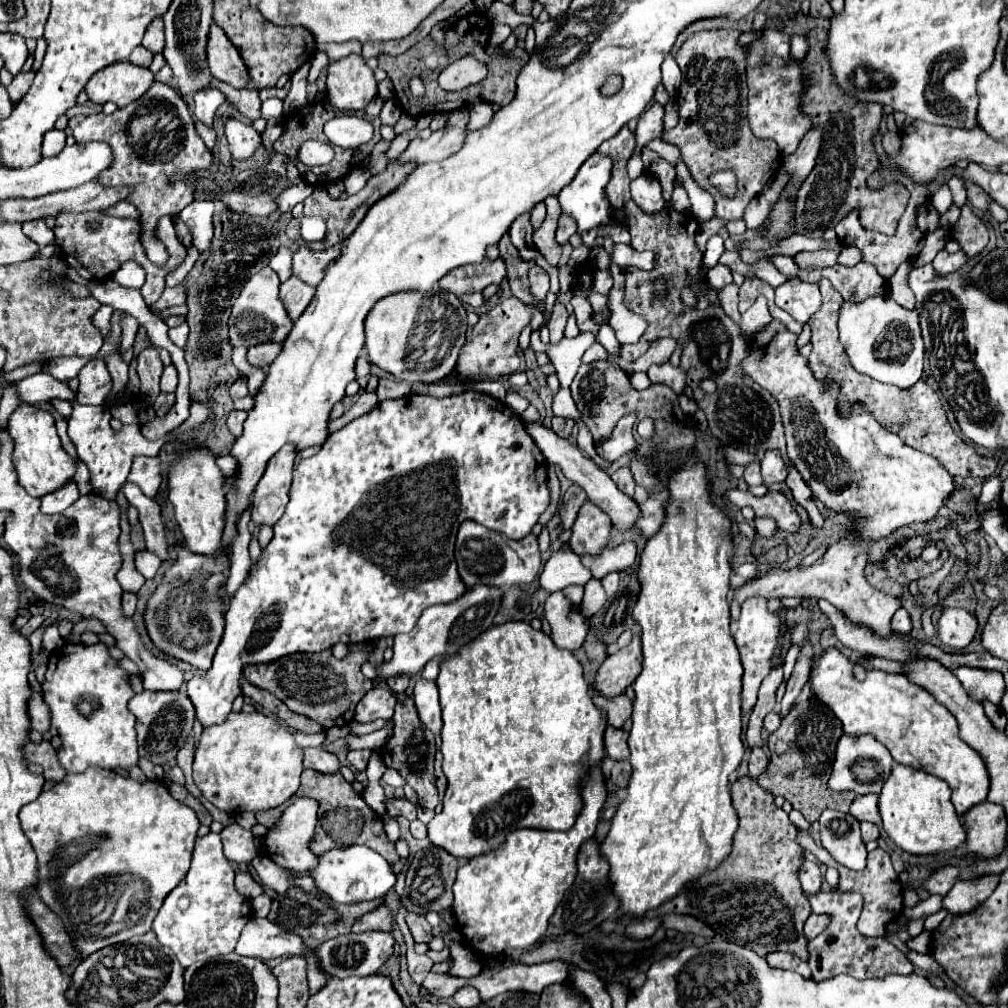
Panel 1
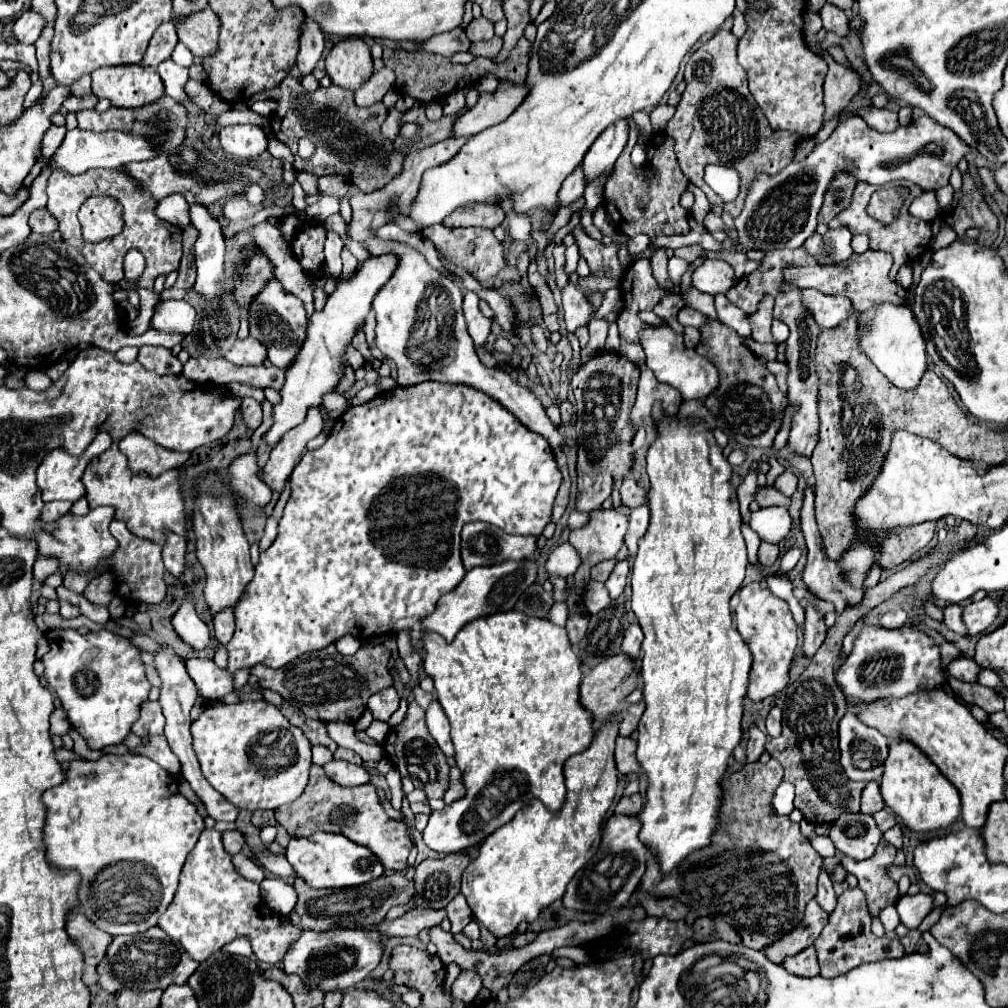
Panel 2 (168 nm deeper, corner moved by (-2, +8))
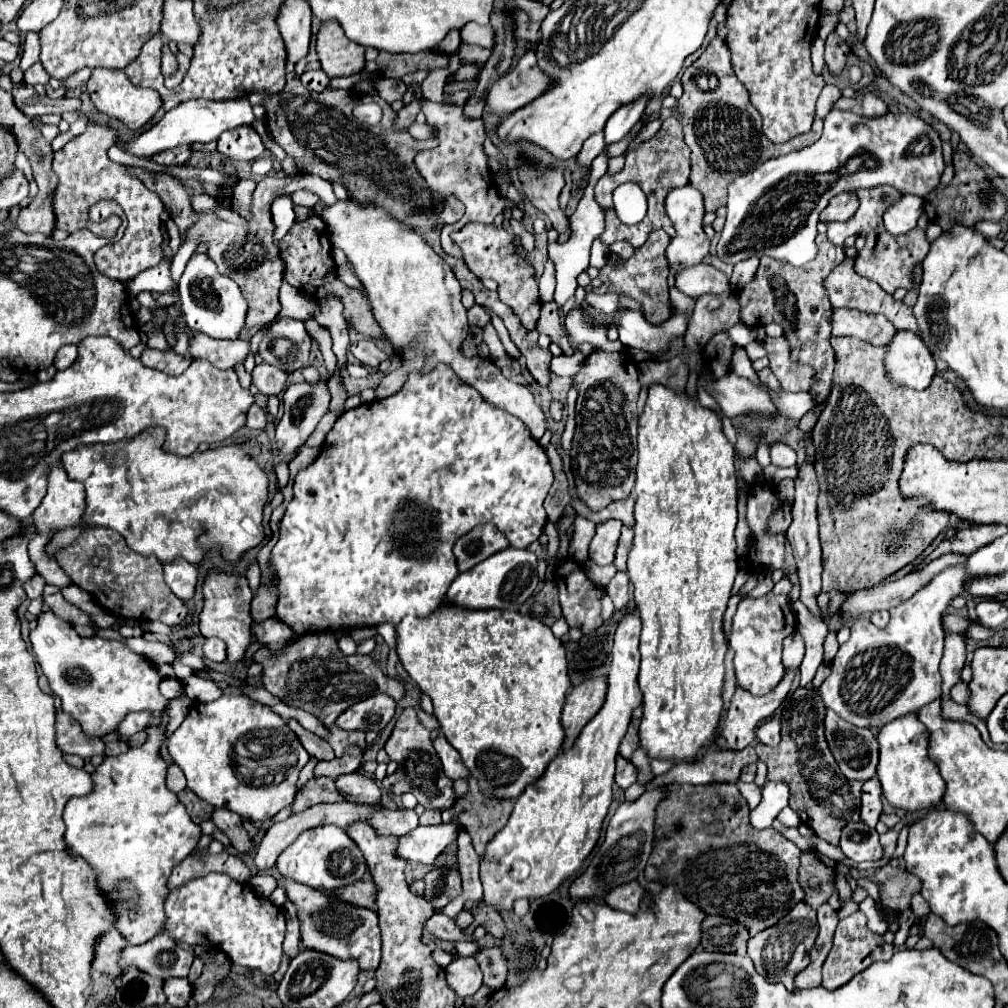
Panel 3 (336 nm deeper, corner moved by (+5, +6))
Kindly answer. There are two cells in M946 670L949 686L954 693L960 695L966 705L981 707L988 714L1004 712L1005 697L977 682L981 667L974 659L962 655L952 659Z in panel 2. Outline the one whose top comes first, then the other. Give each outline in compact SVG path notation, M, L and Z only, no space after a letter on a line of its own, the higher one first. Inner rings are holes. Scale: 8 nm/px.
M962 655L957 659L952 659L946 670L949 677L963 682L976 683L981 667L974 659Z
M947 676L947 682L966 705L972 704L981 707L988 714L1004 712L1005 697L1002 697L994 689L979 685L978 682L963 682L949 676Z

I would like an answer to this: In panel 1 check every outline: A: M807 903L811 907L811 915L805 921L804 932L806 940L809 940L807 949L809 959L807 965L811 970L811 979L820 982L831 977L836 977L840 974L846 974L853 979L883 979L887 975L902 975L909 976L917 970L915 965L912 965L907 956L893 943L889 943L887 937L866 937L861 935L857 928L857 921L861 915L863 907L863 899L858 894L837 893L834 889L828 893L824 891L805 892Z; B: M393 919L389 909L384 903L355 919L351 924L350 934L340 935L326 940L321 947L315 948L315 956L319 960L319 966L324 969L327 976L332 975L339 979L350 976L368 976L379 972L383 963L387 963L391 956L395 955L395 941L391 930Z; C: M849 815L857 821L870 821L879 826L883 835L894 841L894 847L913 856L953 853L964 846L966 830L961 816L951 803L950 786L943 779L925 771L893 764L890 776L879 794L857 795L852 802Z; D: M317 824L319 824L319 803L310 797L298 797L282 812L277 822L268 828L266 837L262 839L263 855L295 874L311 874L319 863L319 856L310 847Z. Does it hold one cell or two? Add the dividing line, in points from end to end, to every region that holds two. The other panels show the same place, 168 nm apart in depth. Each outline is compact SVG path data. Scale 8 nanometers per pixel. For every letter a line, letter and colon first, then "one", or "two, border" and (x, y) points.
A: two, border (811, 912), (827, 913), (831, 920), (826, 928), (809, 940)
B: two, border (351, 932), (355, 933), (366, 930), (387, 930), (390, 932)
C: two, border (879, 794), (878, 810), (880, 826)
D: one

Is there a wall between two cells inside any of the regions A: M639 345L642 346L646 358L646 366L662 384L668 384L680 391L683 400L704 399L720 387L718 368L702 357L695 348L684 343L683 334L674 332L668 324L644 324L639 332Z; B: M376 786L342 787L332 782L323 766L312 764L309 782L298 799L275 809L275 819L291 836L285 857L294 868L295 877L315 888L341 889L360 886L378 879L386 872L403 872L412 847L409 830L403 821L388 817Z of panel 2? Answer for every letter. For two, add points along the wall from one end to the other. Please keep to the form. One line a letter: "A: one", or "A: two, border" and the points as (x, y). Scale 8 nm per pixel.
A: one
B: two, border (291, 837), (309, 835), (319, 829), (339, 832), (357, 844), (365, 846), (387, 871)

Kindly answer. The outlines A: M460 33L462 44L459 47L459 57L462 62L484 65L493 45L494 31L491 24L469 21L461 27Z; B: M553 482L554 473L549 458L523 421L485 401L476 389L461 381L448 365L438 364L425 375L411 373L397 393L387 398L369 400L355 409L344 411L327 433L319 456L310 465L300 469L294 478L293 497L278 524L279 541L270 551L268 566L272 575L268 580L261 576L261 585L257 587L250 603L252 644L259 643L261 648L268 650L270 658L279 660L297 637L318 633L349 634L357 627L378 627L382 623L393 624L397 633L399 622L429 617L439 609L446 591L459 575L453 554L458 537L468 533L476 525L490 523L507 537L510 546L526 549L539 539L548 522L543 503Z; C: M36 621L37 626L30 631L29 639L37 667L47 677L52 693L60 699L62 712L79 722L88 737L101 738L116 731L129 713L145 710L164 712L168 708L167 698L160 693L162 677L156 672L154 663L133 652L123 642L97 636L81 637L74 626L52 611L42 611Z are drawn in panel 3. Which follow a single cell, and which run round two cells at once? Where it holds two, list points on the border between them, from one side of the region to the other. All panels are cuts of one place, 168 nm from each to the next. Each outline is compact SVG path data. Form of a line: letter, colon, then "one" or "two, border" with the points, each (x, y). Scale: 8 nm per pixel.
A: two, border (462, 42), (478, 44), (489, 50)
B: one
C: one

